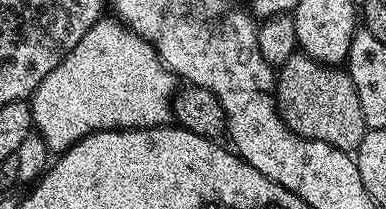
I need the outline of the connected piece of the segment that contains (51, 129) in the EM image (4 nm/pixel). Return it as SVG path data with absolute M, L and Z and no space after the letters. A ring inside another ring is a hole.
M102 18L79 38L79 46L39 82L33 91L31 107L33 127L46 143L48 151L60 154L91 132L110 132L116 128L159 128L170 123L173 115L173 94L179 87L178 77L159 58L159 54L143 38L126 28L116 18Z

